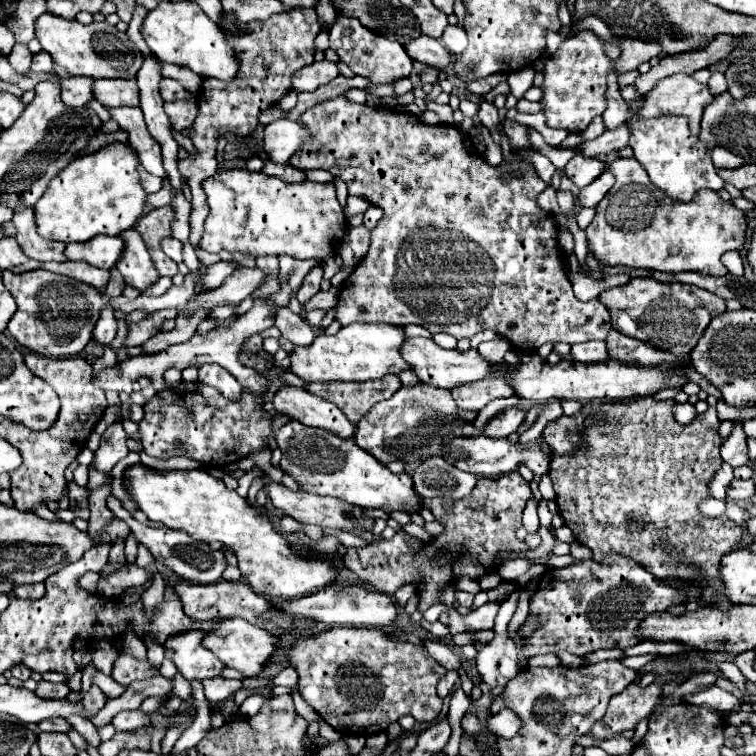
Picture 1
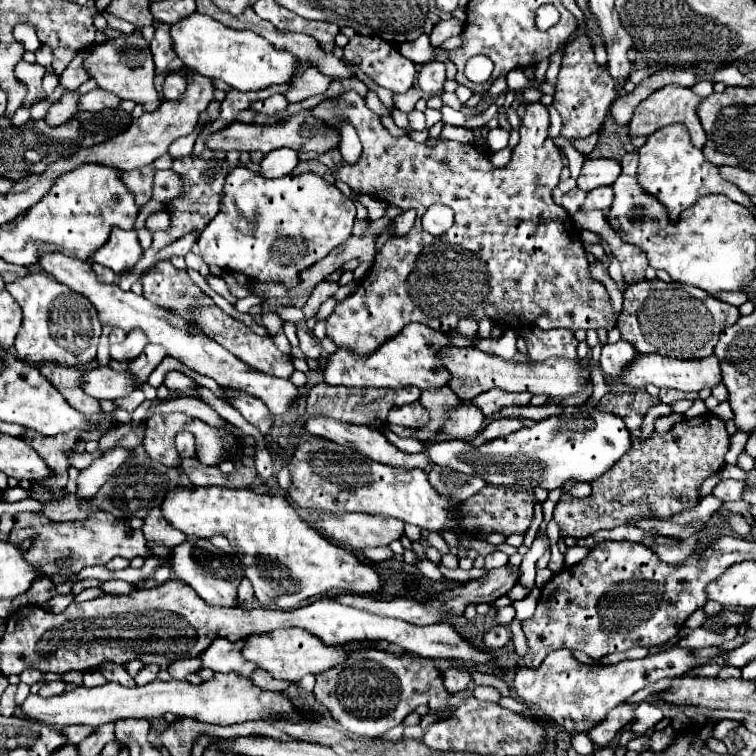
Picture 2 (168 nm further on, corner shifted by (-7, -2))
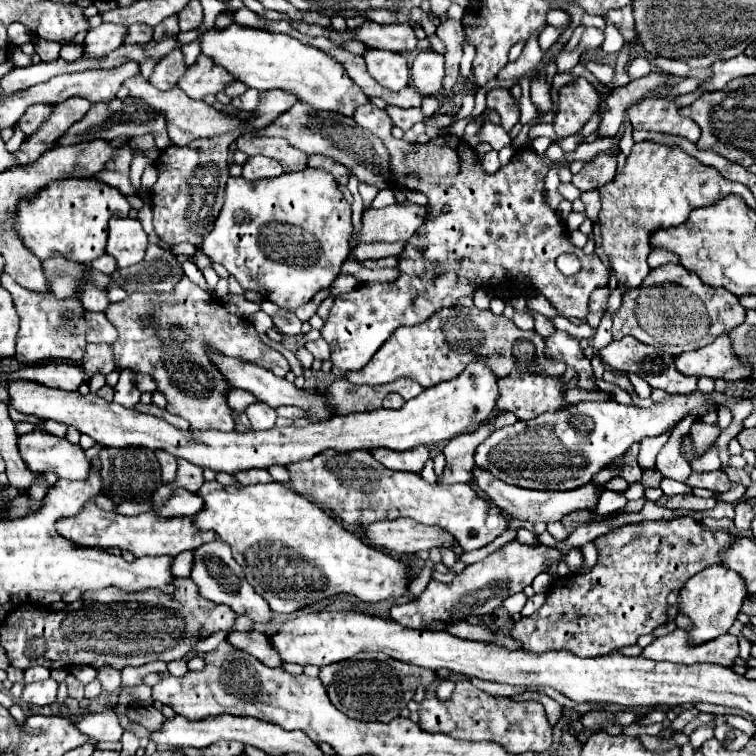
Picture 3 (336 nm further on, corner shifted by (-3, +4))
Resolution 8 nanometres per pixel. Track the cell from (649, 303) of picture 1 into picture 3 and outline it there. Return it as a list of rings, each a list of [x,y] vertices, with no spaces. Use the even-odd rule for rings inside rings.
[[[667,263],[651,269],[640,287],[624,295],[622,307],[614,313],[612,335],[614,339],[632,335],[660,351],[676,349],[676,355],[680,355],[710,345],[718,335],[734,329],[742,321],[744,307],[738,303],[736,295],[726,289],[712,289],[682,265]]]

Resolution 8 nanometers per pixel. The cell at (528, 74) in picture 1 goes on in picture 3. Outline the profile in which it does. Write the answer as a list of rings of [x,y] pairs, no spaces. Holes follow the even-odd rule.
[[[548,25],[548,29],[546,29],[544,33],[540,33],[540,37],[538,37],[540,49],[542,49],[542,51],[546,51],[550,45],[554,45],[554,41],[556,41],[560,35],[562,35],[562,31],[560,31],[560,29],[556,29],[556,27]]]

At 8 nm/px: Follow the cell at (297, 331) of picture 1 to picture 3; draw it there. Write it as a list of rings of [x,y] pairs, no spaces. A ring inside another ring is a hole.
[[[324,339],[308,341],[304,347],[306,347],[306,349],[308,349],[316,359],[320,359],[320,361],[324,361],[324,359],[330,357],[330,347],[328,347],[328,343],[326,343]]]

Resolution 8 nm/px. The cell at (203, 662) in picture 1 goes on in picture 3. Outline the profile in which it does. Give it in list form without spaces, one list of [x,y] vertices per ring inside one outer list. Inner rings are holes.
[[[230,631],[226,641],[232,647],[236,647],[248,655],[254,655],[258,661],[262,661],[268,667],[280,667],[282,665],[278,653],[268,645],[268,639],[262,631],[246,631],[246,633]]]

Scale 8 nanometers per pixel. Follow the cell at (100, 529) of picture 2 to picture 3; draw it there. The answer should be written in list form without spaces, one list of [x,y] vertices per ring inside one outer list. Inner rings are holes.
[[[88,501],[84,509],[74,515],[60,519],[56,523],[56,531],[66,537],[68,541],[84,547],[98,547],[98,549],[110,549],[118,547],[122,551],[130,551],[136,557],[144,555],[178,555],[186,549],[196,549],[202,543],[208,543],[216,539],[216,533],[212,531],[200,531],[192,525],[192,517],[158,517],[154,513],[140,513],[134,517],[124,517],[118,513],[108,513],[100,509],[94,501]]]

